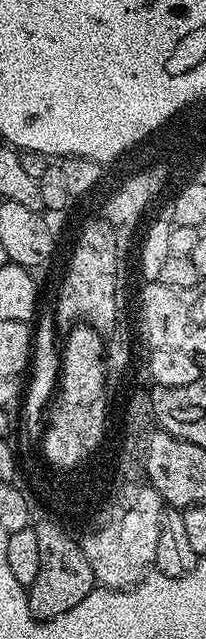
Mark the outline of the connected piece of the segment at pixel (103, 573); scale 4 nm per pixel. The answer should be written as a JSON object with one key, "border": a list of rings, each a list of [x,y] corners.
{"border":[[[149,486],[145,492],[140,493],[134,510],[123,519],[121,525],[105,529],[100,538],[87,540],[83,550],[90,562],[90,570],[94,570],[97,585],[119,590],[149,575],[150,569],[156,563],[158,530],[160,519],[163,518],[165,511],[164,499],[158,494],[156,488]]]}

